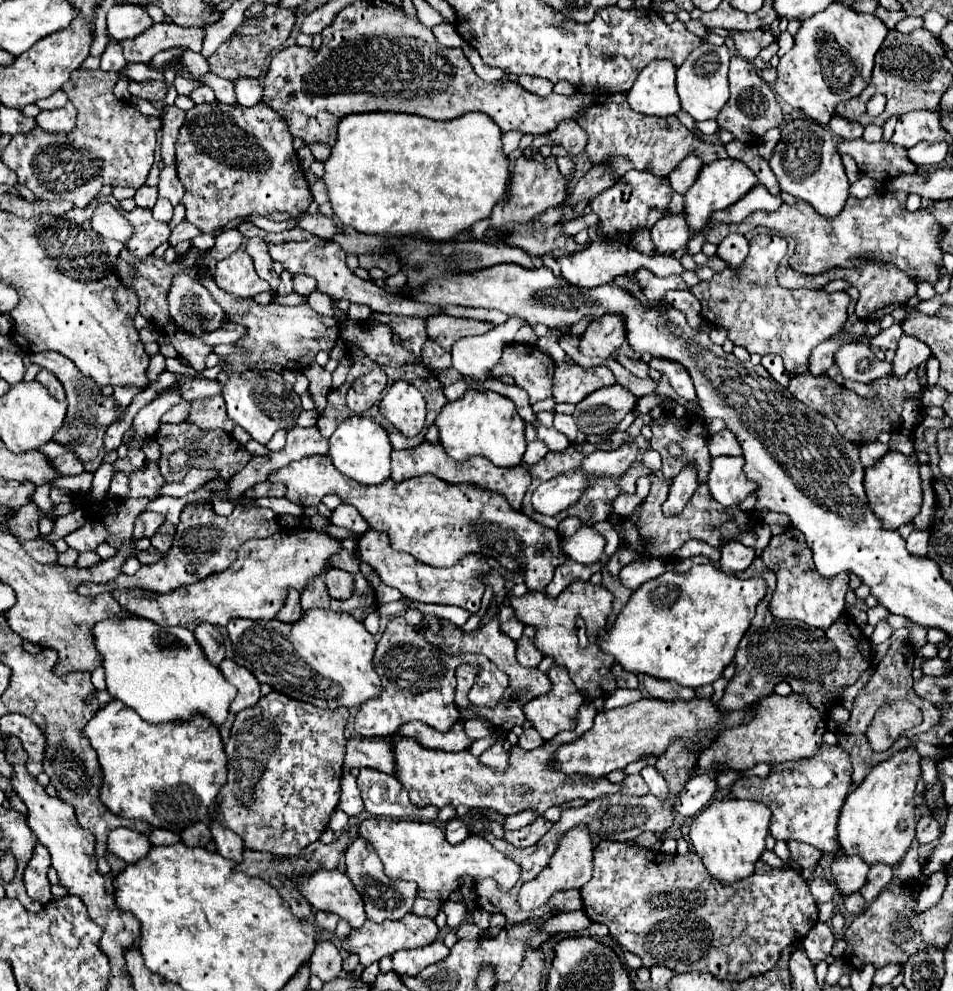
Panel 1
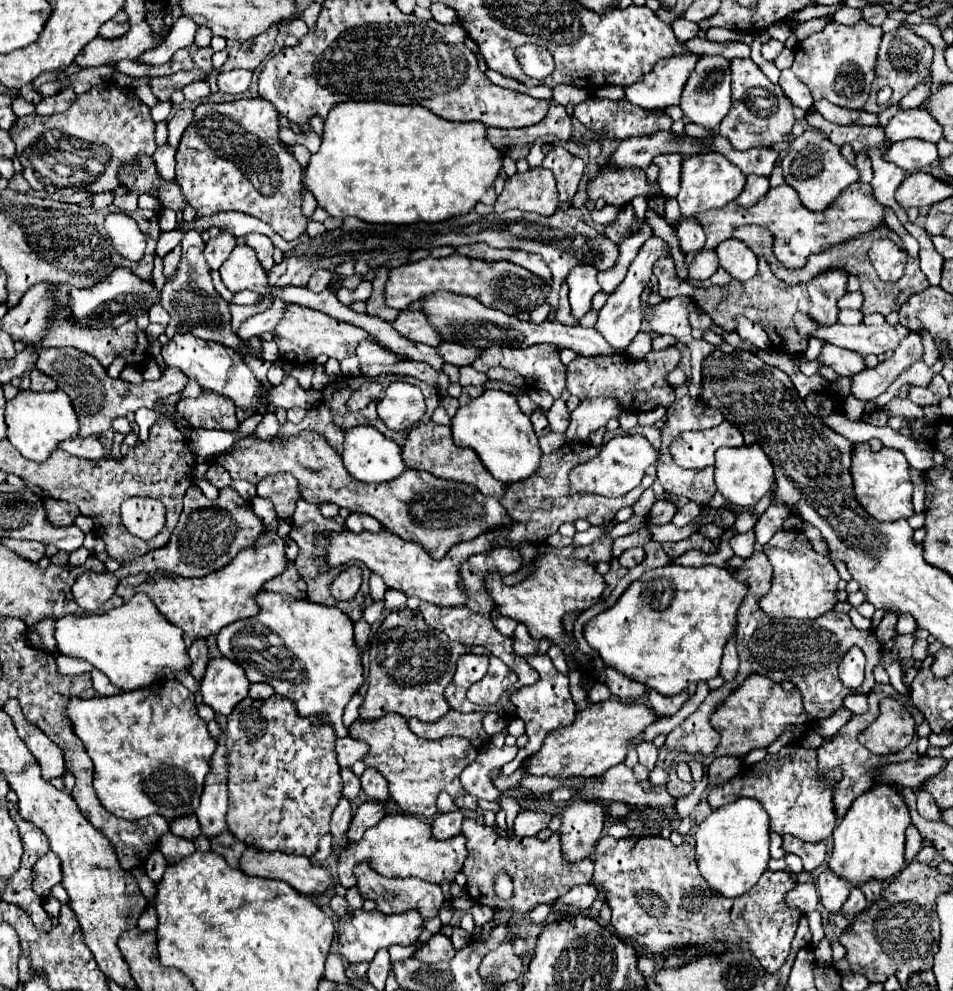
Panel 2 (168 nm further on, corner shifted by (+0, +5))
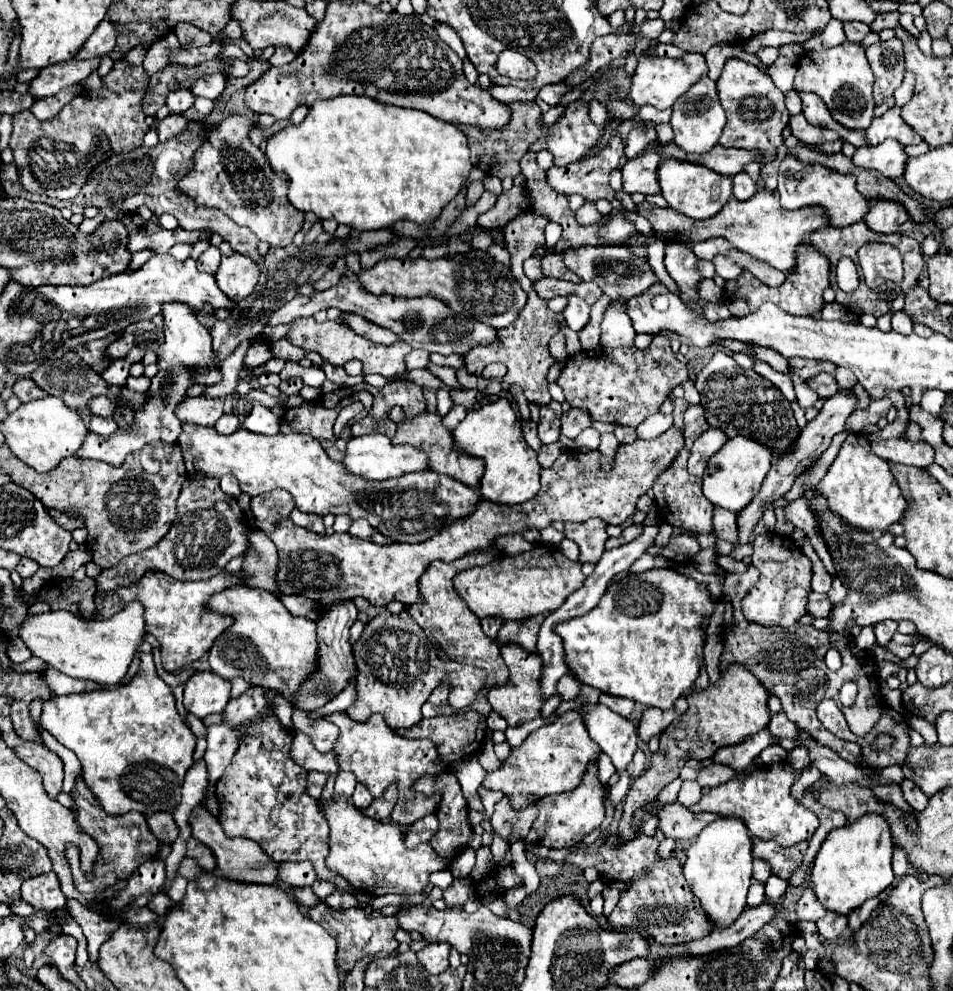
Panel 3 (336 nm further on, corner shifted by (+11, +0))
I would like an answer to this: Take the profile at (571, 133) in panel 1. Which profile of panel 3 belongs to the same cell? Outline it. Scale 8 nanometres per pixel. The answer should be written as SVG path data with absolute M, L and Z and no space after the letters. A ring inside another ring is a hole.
M515 101L515 103L509 103L509 107L511 107L511 119L507 127L499 127L499 131L481 129L481 127L463 127L463 123L457 125L469 141L473 167L479 167L485 175L497 175L499 179L517 177L521 173L519 161L525 155L525 149L529 149L529 145L541 137L541 129L543 129L541 109L537 107L535 101L523 101L523 103Z

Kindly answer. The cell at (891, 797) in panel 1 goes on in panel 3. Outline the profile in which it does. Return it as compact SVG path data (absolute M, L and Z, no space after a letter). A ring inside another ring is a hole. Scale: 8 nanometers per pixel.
M865 815L863 819L831 831L821 845L813 869L813 891L827 911L849 915L867 899L883 893L895 879L891 871L893 837L887 821L881 815Z

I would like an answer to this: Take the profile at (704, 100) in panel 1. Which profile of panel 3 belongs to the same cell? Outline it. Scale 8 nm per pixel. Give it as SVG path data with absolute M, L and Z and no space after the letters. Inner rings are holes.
M709 77L699 79L685 95L679 97L679 101L673 107L671 127L675 133L673 143L687 153L703 155L719 143L719 137L721 137L723 127L725 127L725 111L721 107L719 97L717 97L717 89L715 89L713 79L709 79Z

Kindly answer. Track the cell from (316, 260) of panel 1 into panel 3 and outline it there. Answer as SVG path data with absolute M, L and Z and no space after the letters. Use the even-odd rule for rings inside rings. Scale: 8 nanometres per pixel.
M125 213L123 217L119 217L119 221L129 231L127 249L131 253L141 249L151 249L153 253L167 253L177 243L197 243L199 239L211 237L209 231L185 231L181 227L167 231L153 221L141 219L141 215L137 213Z

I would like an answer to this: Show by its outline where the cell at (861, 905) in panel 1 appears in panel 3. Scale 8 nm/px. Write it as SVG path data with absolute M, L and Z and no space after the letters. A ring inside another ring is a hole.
M827 913L823 919L817 921L817 927L819 927L819 935L823 939L829 939L829 941L835 941L837 937L841 937L847 929L847 917L843 915L835 915L835 913Z

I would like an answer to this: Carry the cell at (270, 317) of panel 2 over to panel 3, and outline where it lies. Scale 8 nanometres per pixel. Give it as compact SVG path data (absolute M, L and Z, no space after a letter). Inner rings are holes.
M341 277L341 281L327 291L313 291L313 295L309 295L309 297L297 295L295 299L291 299L287 305L283 305L281 309L277 309L271 315L269 325L291 323L297 317L311 317L317 311L327 311L329 307L337 307L343 313L361 315L361 317L365 317L367 321L371 321L379 327L391 329L413 349L425 349L429 353L439 353L439 355L459 353L459 355L465 355L467 351L471 351L471 347L495 341L495 329L493 327L477 323L469 317L463 317L463 315L451 311L443 301L439 301L435 297L403 299L403 297L393 297L393 295L373 295L373 293L365 291L357 281L351 281L349 277Z

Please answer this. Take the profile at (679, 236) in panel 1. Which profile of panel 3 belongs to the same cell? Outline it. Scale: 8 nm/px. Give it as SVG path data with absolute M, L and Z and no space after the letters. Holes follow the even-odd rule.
M611 305L601 323L601 345L603 347L631 347L635 339L629 315L619 305Z

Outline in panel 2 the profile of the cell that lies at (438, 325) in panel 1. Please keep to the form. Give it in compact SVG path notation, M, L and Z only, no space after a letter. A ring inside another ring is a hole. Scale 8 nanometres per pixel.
M402 310L398 320L392 326L404 338L408 338L412 342L422 342L422 344L428 344L428 346L440 346L444 342L442 334L438 334L438 330L434 330L434 326L430 326L424 312L406 312L406 310Z

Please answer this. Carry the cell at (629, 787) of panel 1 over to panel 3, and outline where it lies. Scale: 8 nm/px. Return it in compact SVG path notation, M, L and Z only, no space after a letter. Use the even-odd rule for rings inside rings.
M639 749L639 751L635 753L635 759L627 765L627 771L629 771L631 779L637 779L637 777L645 771L645 763L647 763L647 757L645 757L645 753Z

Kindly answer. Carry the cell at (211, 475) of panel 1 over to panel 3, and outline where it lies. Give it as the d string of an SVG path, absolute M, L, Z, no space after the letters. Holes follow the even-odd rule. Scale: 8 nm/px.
M233 475L221 477L221 489L223 489L223 493L229 493L229 495L233 495L233 497L239 497L239 495L241 495L239 483L237 483L237 479L235 479Z

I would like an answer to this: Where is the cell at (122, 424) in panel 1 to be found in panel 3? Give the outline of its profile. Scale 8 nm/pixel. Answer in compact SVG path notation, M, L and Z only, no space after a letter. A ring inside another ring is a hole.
M101 395L91 399L88 403L89 410L92 414L101 416L103 418L110 418L113 416L117 404L108 399L106 396Z

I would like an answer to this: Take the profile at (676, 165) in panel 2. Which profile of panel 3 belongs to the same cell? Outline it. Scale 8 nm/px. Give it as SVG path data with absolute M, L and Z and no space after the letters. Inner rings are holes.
M657 141L649 143L645 151L637 159L631 159L623 165L623 191L627 193L643 193L643 195L653 195L659 193L659 183L657 183L657 167L661 161L659 151L655 151Z

